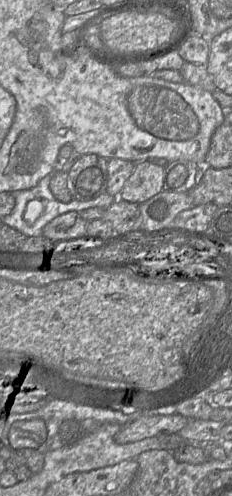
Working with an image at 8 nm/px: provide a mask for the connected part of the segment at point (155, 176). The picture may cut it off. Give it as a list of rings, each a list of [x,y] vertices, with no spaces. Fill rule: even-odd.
[[[153,161],[136,162],[133,173],[126,180],[118,198],[141,204],[163,191],[166,165]]]

